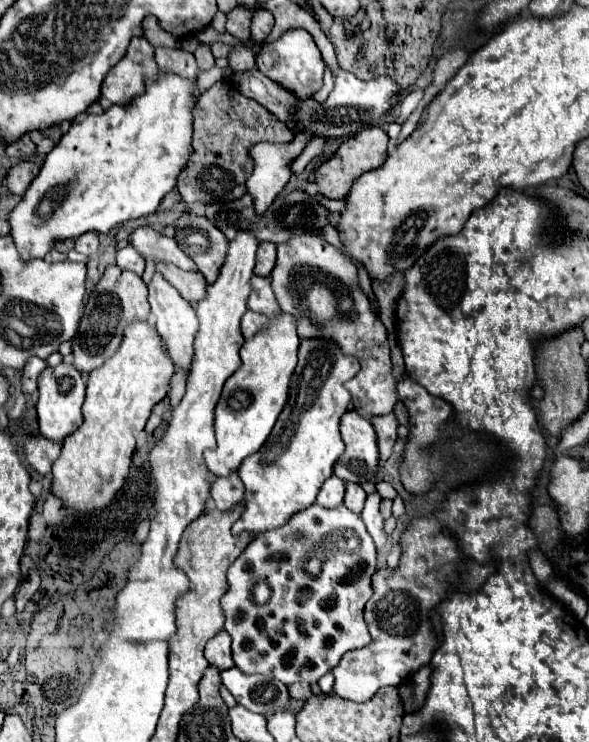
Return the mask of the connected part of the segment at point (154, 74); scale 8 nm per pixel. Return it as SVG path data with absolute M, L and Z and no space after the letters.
M134 37L126 55L108 71L102 83L100 105L128 105L136 95L142 95L144 81L158 79L158 65L154 61L154 47L146 39Z

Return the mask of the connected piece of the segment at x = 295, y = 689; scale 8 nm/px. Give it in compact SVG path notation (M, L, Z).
M292 683L292 685L288 685L288 691L290 691L290 697L302 699L302 701L306 701L312 695L308 683Z

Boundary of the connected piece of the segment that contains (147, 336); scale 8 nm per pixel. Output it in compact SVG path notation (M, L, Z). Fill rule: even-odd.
M132 323L120 349L88 377L82 405L84 423L64 439L62 453L52 467L52 495L74 511L94 511L106 507L122 489L128 475L136 435L146 427L152 407L166 397L166 385L174 373L168 353L160 345L160 335L150 323Z

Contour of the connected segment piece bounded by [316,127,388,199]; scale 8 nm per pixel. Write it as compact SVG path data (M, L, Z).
M380 127L364 129L358 135L346 139L338 147L338 151L316 169L316 185L318 185L320 195L324 195L326 199L344 199L348 195L350 187L352 187L352 181L358 175L362 175L366 171L372 171L372 169L376 169L384 163L386 145L388 145L388 135Z

